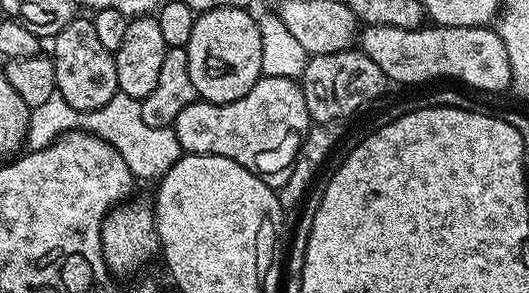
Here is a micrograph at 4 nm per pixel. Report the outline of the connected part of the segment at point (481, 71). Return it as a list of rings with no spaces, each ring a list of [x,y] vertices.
[[[433,24],[432,29],[403,29],[389,25],[370,25],[359,34],[359,48],[378,67],[382,67],[385,78],[389,82],[397,81],[400,85],[420,85],[423,81],[436,81],[439,77],[449,77],[452,81],[461,81],[472,89],[481,89],[484,93],[500,93],[512,84],[510,59],[506,55],[506,47],[497,30],[492,27],[450,27],[449,25]]]

